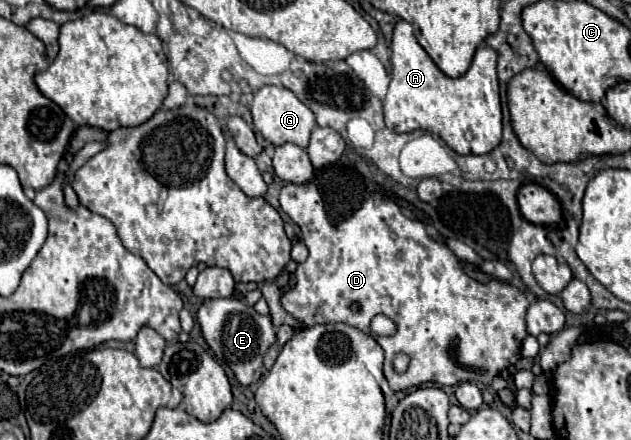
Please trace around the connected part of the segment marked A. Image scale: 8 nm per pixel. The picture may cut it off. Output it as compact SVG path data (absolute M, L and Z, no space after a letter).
M398 21L394 27L394 39L392 39L392 81L388 87L388 95L384 99L384 121L390 129L400 133L410 133L416 129L428 131L432 135L438 135L444 139L444 143L456 151L458 155L486 155L492 149L500 145L502 139L502 113L500 113L500 93L498 75L498 51L482 45L476 49L476 55L472 59L470 69L458 77L446 77L436 63L430 59L430 55L422 49L422 45L414 37L414 29L408 21Z

